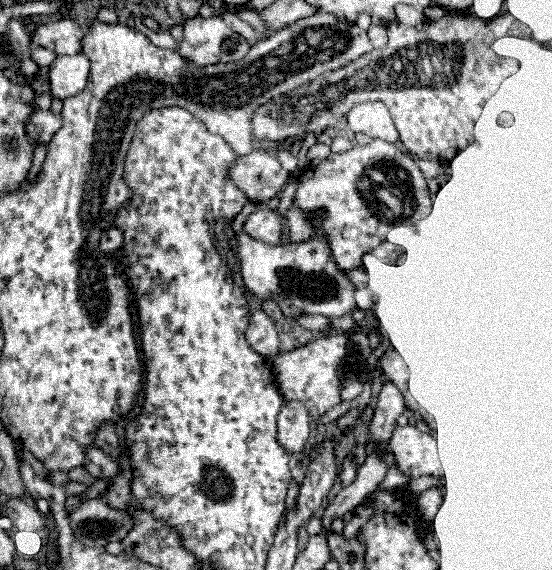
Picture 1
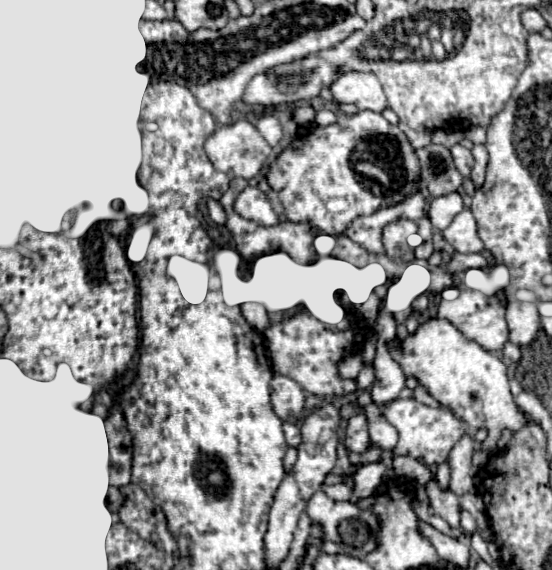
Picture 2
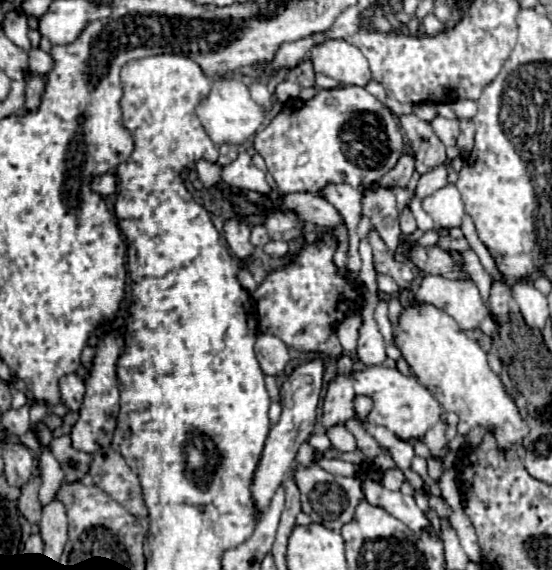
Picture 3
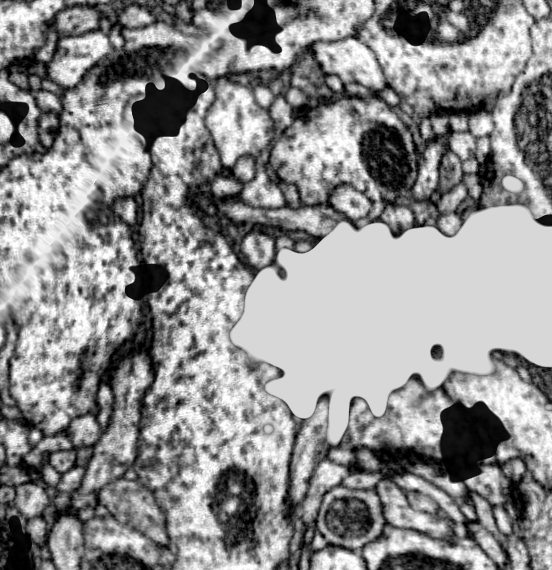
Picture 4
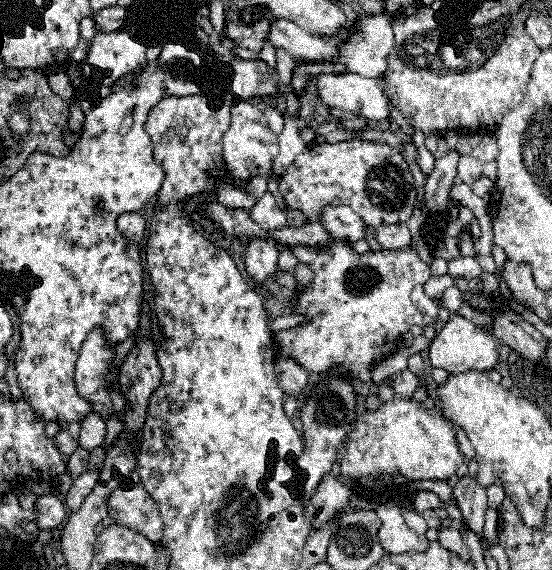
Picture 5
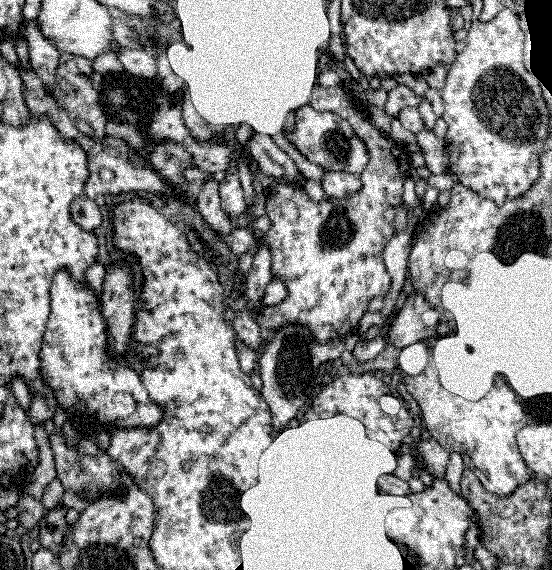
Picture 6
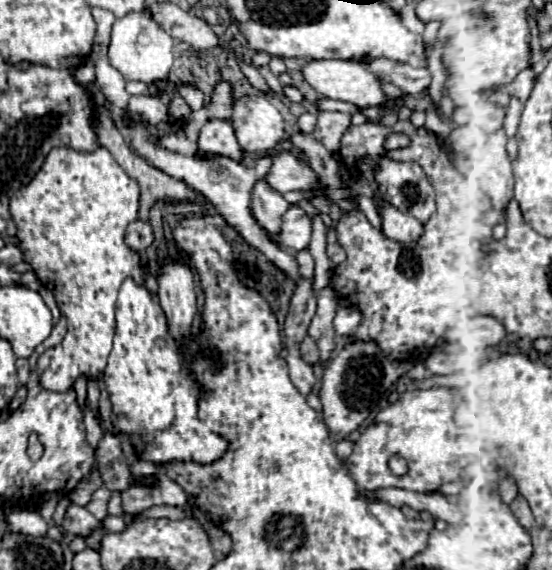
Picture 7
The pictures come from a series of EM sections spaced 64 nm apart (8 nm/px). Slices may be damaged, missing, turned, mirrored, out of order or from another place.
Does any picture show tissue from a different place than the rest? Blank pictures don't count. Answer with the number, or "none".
none

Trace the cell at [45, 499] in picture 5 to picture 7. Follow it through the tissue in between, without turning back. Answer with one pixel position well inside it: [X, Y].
[78, 522]

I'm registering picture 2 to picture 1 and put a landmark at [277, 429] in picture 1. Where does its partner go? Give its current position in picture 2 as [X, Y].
[268, 407]

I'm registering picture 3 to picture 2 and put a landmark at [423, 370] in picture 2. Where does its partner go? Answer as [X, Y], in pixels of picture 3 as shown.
[403, 343]

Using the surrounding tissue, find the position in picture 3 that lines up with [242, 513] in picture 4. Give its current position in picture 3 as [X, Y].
[215, 484]

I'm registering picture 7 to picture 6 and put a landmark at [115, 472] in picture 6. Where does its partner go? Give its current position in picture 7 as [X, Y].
[169, 493]

